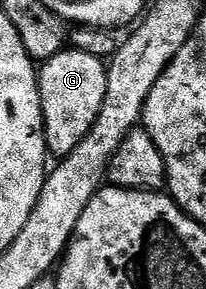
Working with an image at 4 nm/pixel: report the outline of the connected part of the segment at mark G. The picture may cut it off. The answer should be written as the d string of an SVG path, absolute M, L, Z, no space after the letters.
M65 47L38 69L40 102L44 116L44 143L49 154L63 159L92 130L106 99L108 70L92 53Z

